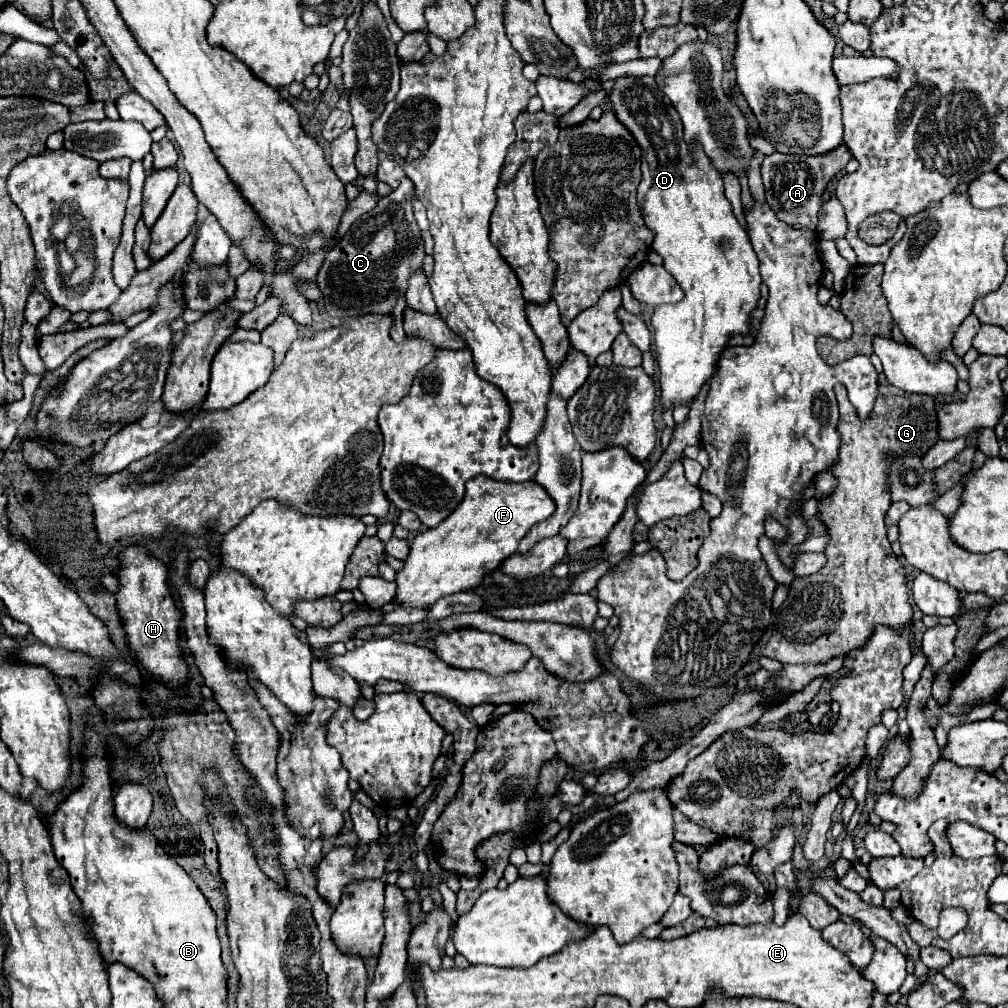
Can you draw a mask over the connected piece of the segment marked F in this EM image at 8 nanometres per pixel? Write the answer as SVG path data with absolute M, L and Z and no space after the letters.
M477 476L469 480L465 498L459 504L459 508L455 508L455 512L449 514L439 526L419 532L413 538L409 556L403 560L403 568L397 572L397 578L395 578L397 594L391 600L391 604L399 608L427 608L427 606L433 606L439 598L477 588L491 570L497 570L511 554L517 552L517 546L521 538L527 534L527 530L533 524L547 520L553 512L555 512L555 504L551 496L535 480L521 482L521 484L499 482L489 476Z

